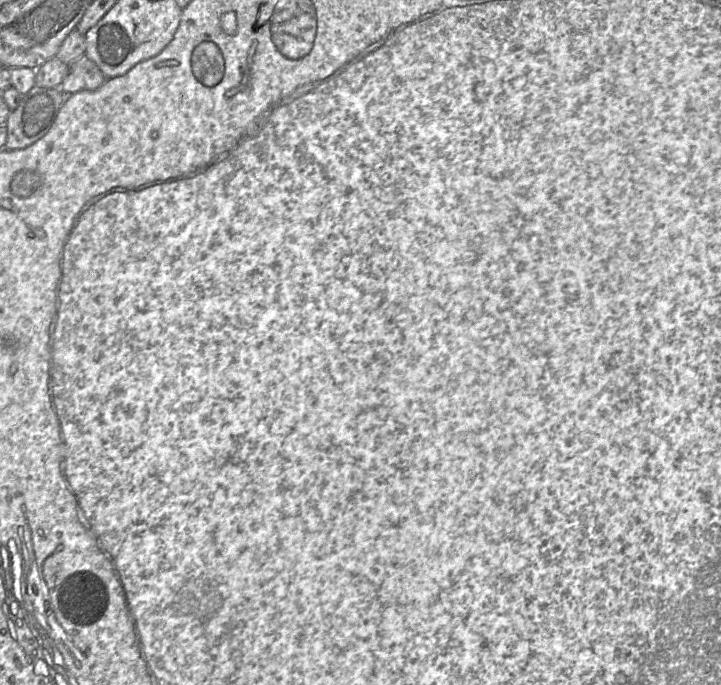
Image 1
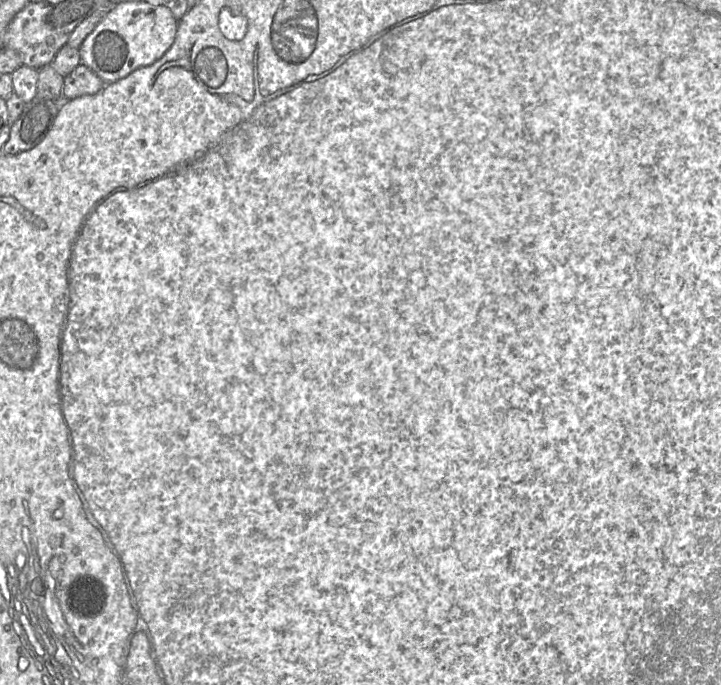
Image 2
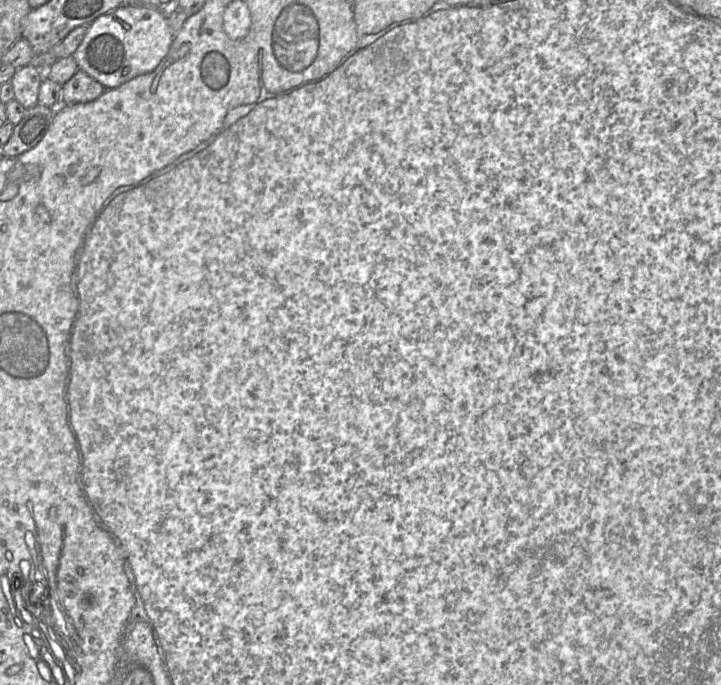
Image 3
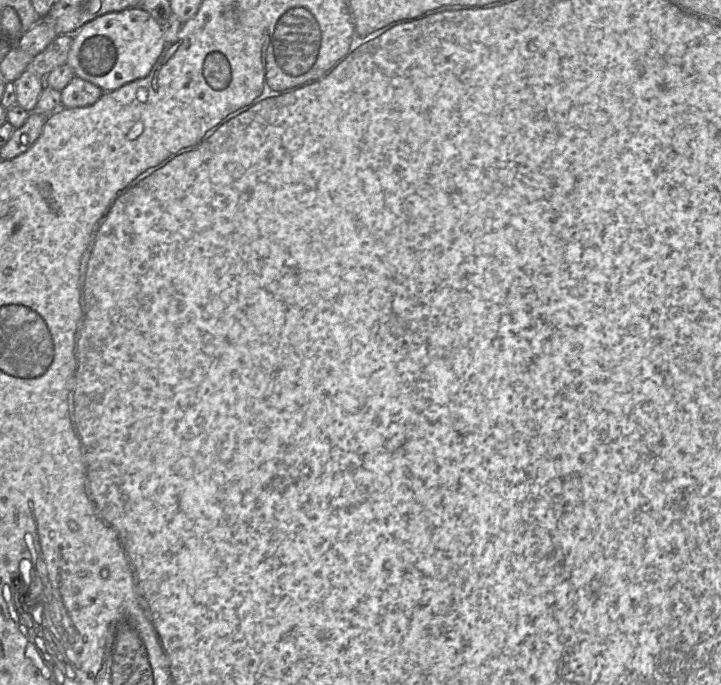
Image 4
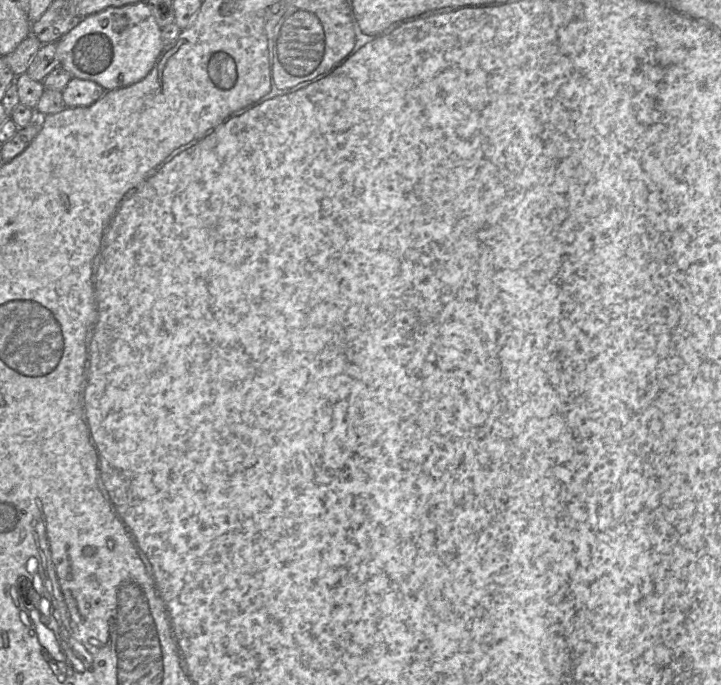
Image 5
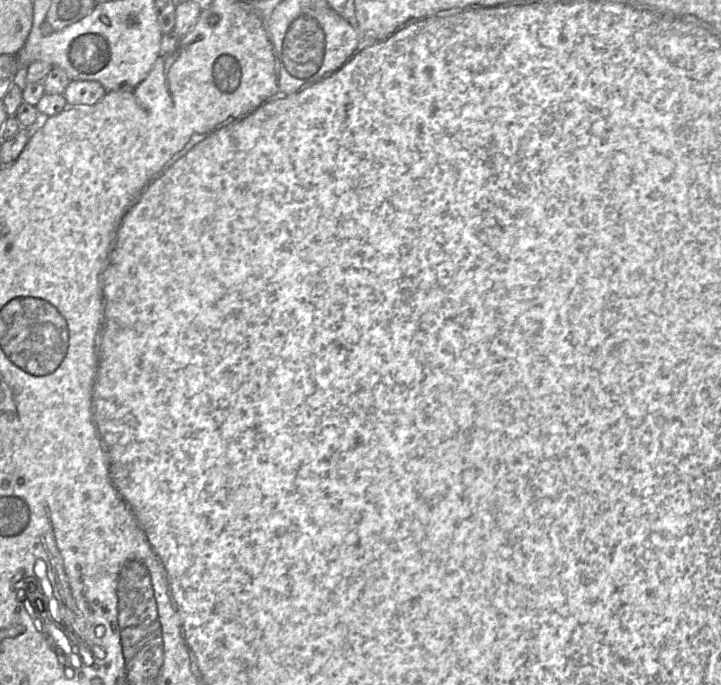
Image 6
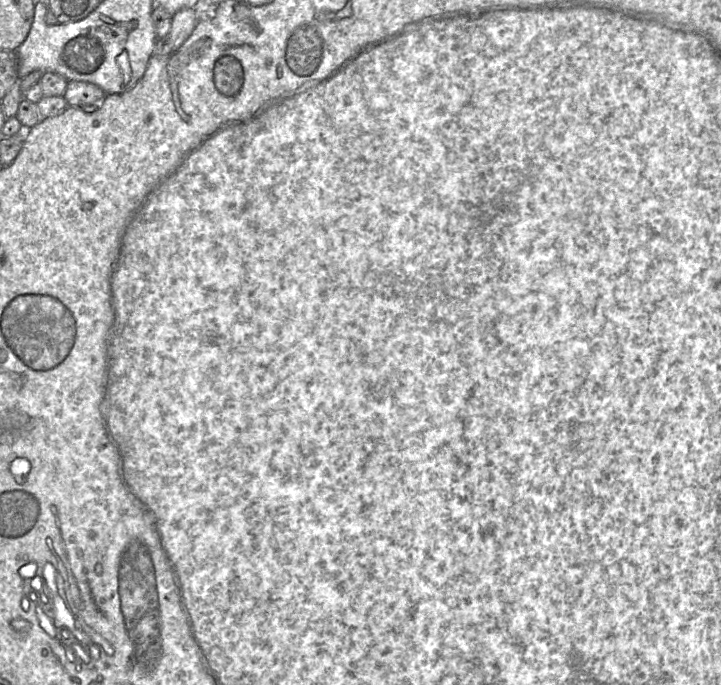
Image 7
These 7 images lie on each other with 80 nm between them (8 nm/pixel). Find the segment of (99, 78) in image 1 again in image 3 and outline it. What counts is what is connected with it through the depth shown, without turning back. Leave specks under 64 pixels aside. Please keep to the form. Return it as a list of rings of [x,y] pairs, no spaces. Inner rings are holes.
[[[78,69],[62,85],[62,104],[87,103],[98,98],[105,90],[98,81]]]

